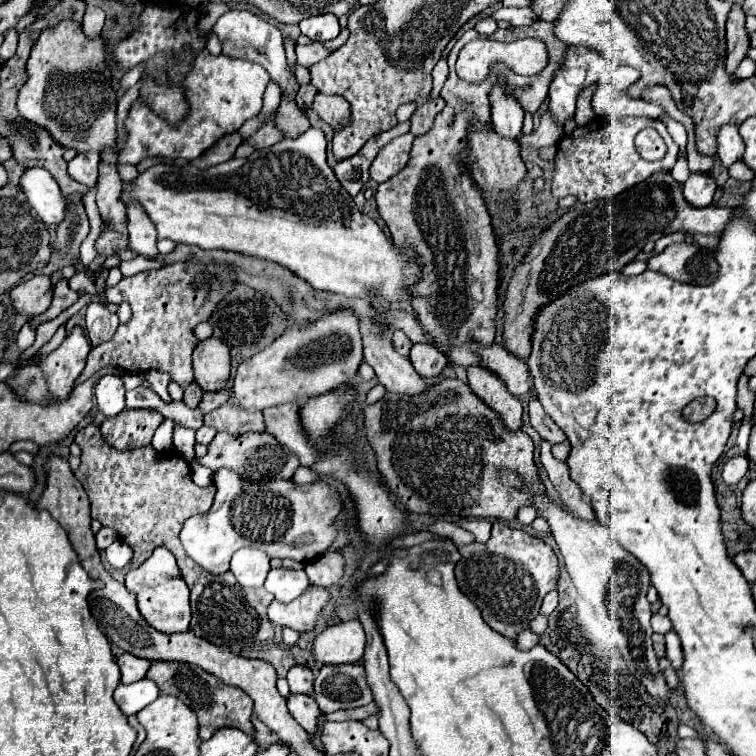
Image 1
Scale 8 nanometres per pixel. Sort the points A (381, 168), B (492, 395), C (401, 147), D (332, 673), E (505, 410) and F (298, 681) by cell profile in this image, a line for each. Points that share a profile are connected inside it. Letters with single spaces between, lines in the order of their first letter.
A C
B E
D
F

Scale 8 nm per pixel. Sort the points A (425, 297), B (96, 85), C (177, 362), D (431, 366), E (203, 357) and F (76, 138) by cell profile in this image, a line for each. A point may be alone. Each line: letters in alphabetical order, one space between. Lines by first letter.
A
B F
C
D
E

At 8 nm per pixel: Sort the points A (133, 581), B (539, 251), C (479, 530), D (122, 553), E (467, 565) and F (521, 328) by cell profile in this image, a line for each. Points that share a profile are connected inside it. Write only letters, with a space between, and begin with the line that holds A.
A
B F
C
D
E

